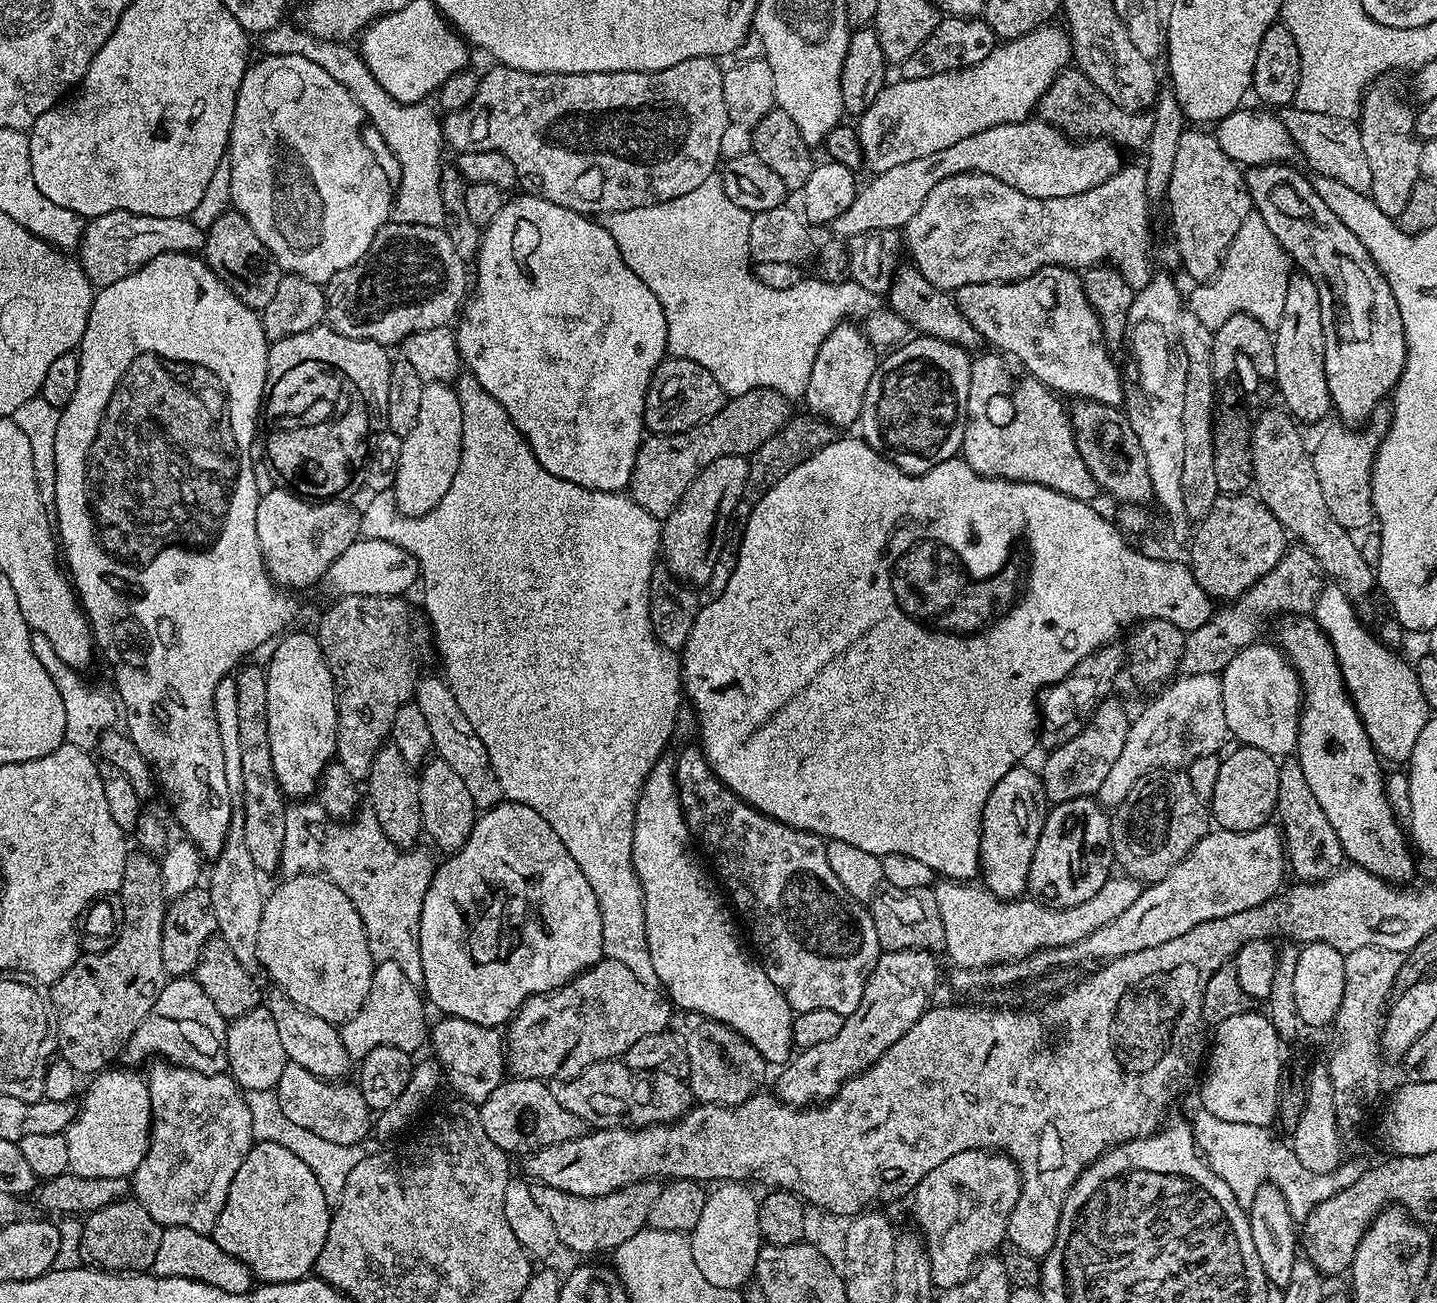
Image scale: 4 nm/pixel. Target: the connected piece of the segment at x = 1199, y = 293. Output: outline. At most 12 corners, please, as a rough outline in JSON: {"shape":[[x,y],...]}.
{"shape":[[1253,210],[1220,271],[1186,304],[1218,326],[1245,312],[1274,330],[1290,257]]}

